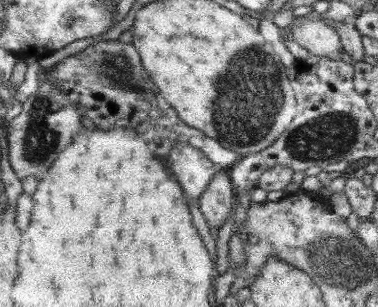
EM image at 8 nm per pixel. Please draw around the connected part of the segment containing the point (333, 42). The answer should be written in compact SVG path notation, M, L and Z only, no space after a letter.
M294 17L294 23L286 27L286 31L292 34L292 40L307 50L310 55L320 55L321 57L328 57L328 59L340 59L340 38L336 31L326 25L322 20L306 20L304 22L296 22L298 17Z

